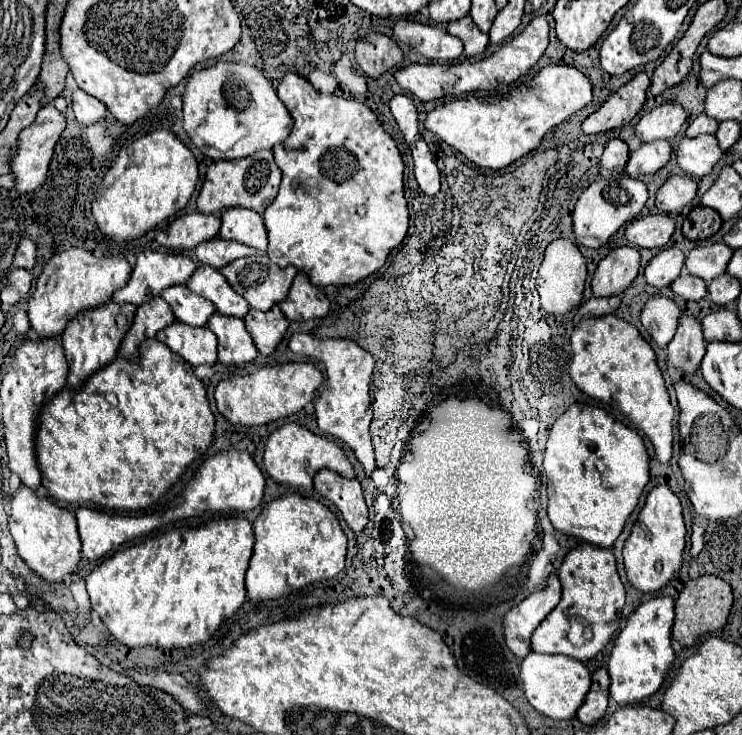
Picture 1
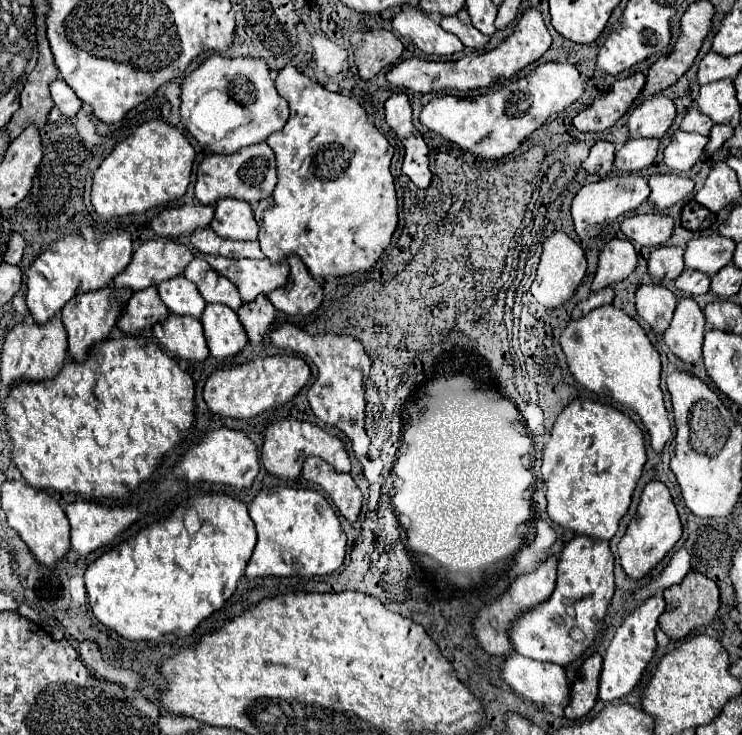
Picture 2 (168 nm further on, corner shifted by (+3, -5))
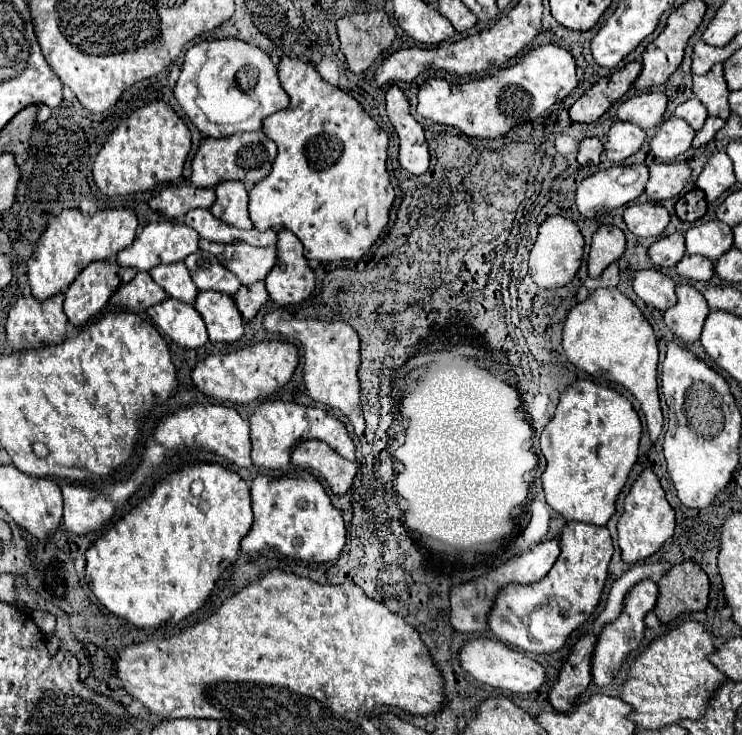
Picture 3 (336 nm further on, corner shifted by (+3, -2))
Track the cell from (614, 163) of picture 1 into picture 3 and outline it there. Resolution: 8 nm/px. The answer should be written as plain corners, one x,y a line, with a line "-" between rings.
587,137
581,141
579,145
579,153
577,153
577,161
585,167
589,165
599,165
601,161
601,153
603,153
603,143
597,137

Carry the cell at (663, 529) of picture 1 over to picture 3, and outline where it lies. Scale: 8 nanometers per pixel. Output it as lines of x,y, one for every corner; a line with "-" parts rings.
643,469
625,497
625,509
617,523
623,561
635,563
639,559
653,555
673,535
673,529
675,529
675,511
667,503
665,491
661,489
657,475
651,469

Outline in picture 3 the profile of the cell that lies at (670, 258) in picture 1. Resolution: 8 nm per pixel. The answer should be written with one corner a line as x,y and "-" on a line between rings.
683,233
661,237
649,247
649,257
657,267
675,267
683,255
685,255
685,235

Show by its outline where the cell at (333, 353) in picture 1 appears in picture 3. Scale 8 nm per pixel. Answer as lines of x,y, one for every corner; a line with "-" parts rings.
275,309
263,315
263,327
269,333
281,333
285,337
293,337
303,345
303,379
313,401
339,409
351,421
355,435
361,437
361,429
365,429
365,419
361,413
359,401
359,337
351,325
345,321
317,321
317,319
297,319
285,309

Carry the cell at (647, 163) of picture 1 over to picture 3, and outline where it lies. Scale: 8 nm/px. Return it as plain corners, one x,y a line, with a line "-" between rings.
617,121
611,125
605,143
605,155
611,163
623,163
627,157
637,153
645,141
645,131
633,123

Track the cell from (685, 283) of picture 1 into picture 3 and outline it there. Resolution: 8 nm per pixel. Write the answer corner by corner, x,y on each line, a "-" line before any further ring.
685,255
677,267
677,275
693,281
709,281
713,277
713,261
703,255

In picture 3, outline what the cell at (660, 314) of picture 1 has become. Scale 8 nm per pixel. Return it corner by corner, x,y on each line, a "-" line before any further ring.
657,269
637,271
633,279
633,289
649,307
655,307
659,311
669,309
669,305
677,301
673,279

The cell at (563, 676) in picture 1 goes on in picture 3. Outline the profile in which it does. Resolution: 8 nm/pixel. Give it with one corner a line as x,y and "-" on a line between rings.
475,637
467,643
463,643
459,649
459,665
463,667
463,671
467,671
477,681
491,685
495,689
511,691
511,693
537,691
545,681
545,669
537,661
529,659
527,655
523,655
507,645
503,645
501,641
487,639
487,637

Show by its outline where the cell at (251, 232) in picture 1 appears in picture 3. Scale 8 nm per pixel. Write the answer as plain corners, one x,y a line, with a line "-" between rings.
235,181
219,183
215,187
215,193
217,193
217,199
211,205
211,213
217,219
239,229
253,227
247,213
247,189
243,183
235,183

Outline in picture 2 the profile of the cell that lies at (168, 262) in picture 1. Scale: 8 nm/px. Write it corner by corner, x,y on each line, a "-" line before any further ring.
149,240
137,248
131,264
113,280
117,290
131,288
133,292
149,286
159,286
167,278
181,276
193,254
187,246
173,240

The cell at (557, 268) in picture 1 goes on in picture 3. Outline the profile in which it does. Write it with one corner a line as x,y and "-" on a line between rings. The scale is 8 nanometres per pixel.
553,215
553,217
547,217
539,227
537,241
533,243
529,253
529,275
539,287
557,289
567,285
575,277
581,265
581,259
583,259
583,235
579,227
565,217

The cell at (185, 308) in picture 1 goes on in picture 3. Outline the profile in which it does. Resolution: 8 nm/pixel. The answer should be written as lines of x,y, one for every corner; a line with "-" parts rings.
183,261
161,265
161,267
153,267
153,269
149,269
149,275
173,299
179,299
179,301
185,301
185,303
193,303
195,295
199,293
199,289
191,281
189,269
185,267

